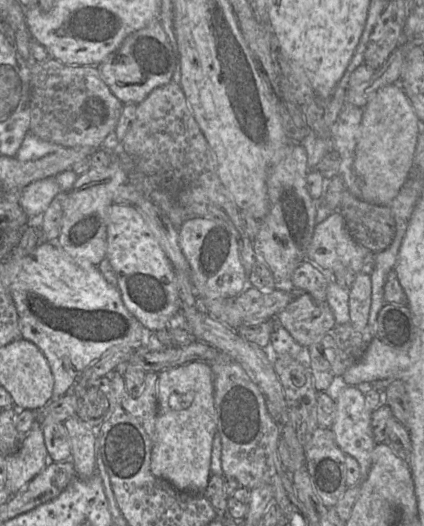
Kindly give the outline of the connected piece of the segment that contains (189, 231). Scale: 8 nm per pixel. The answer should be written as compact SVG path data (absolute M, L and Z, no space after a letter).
M192 218L179 227L178 240L190 265L190 280L198 299L235 298L243 292L249 277L241 262L238 234L232 224L218 218Z

